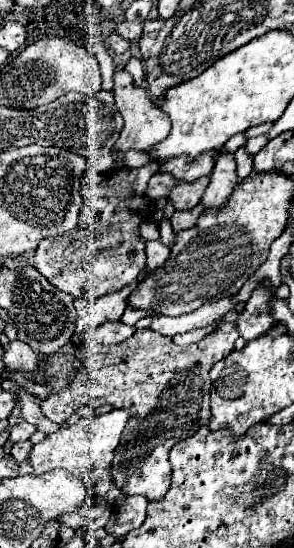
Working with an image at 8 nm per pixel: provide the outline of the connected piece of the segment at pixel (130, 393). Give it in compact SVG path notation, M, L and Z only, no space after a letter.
M223 324L217 332L205 336L197 344L191 346L177 346L169 336L163 336L151 328L137 330L127 342L121 344L83 344L75 350L75 358L81 360L81 368L75 372L75 378L71 378L71 384L39 402L43 414L57 424L65 422L78 408L90 405L97 408L98 404L113 404L113 408L125 408L129 410L131 418L123 430L123 440L117 446L111 462L111 474L113 484L121 488L123 494L143 494L149 502L159 502L163 494L169 490L171 484L171 464L167 460L169 450L173 444L177 444L181 438L187 438L195 434L201 426L207 426L211 420L209 412L209 370L215 362L223 360L227 354L233 352L233 344L239 338L235 324Z

